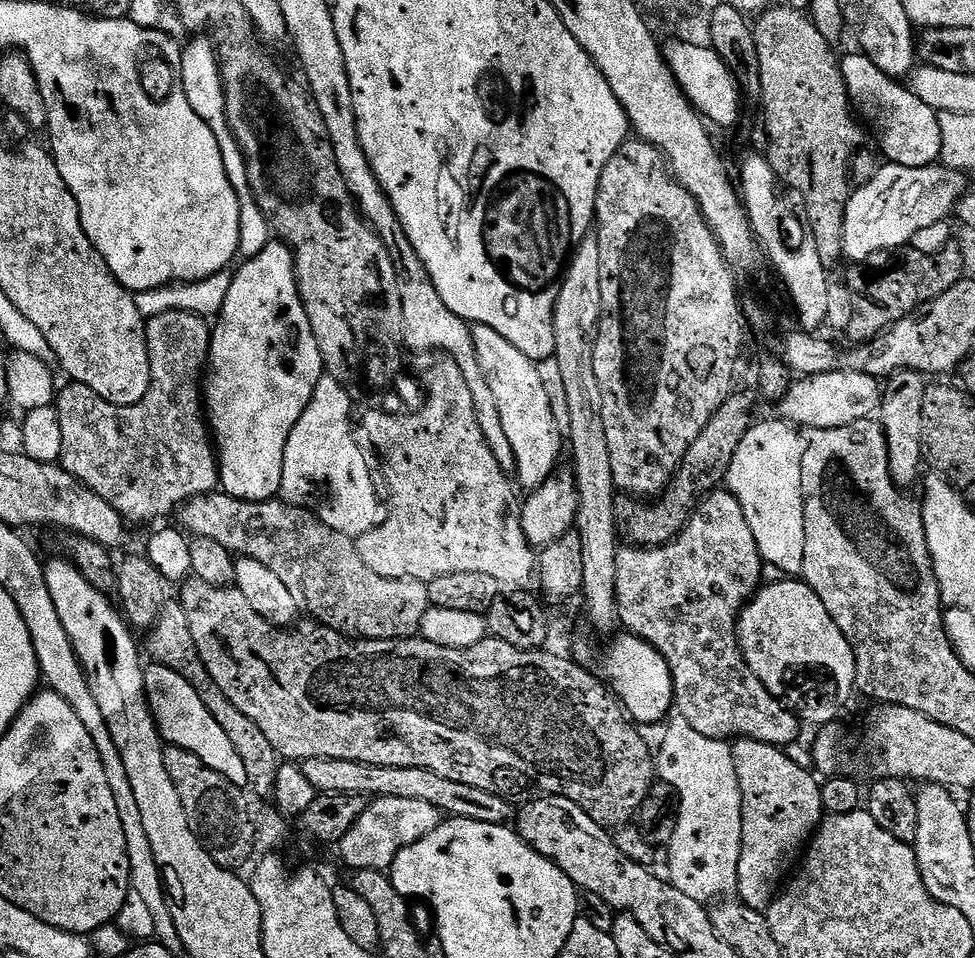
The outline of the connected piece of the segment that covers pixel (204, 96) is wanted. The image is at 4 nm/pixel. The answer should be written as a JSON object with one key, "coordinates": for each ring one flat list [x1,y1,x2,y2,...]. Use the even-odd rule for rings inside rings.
{"coordinates":[[196,38,193,44,184,44,182,48,182,86,186,98,190,98,190,106,194,106,194,114,214,130,214,138,218,138,218,146,222,150,224,169,236,192,241,198,249,195,248,162,244,158,244,149,234,138,226,118,226,98,220,82,220,62,211,39]]}

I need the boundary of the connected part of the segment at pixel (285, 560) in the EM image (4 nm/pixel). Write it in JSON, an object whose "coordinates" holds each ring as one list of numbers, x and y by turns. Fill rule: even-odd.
{"coordinates":[[217,490,188,501,179,509,179,516,179,523,192,536,214,538,237,557,252,556,262,562,262,566,270,566,270,570,282,578,286,590,294,594,294,602,305,613,309,612,313,621,325,624,336,632,362,640,406,640,420,631,422,618,430,607,427,583,422,580,382,578,382,574,374,574,374,570,362,562,353,537,326,526,307,508,289,504,280,498,239,500,223,490]]}

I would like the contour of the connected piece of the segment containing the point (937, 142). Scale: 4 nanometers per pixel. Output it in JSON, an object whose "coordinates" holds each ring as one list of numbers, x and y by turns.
{"coordinates":[[863,54,843,57,840,60,842,78,846,82,848,97,859,119,865,125,872,124,876,131,879,151,884,151,883,159,890,164,910,166,911,168,931,168,940,160,942,150,942,130,940,118,933,108,926,106,922,98,912,92,911,87,904,88,899,79,882,74,874,62]]}

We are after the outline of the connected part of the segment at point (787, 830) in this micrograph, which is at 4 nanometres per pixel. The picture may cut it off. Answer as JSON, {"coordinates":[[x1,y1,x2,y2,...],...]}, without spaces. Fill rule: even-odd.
{"coordinates":[[740,738,732,744,732,753,734,770,738,770,738,786,742,794,742,850,738,858,735,895,743,904,750,906,750,910,767,913,789,875,788,867,795,862,796,855,798,860,802,849,811,841,826,816,820,793,821,781,811,771,808,773,802,765,795,764,787,756,789,753,785,749,776,748,766,742]]}

